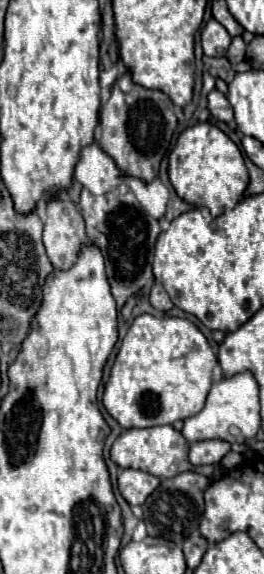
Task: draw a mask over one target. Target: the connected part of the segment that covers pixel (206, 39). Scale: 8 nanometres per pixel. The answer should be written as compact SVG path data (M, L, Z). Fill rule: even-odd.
M209 20L201 32L201 44L205 56L225 56L231 44L231 36L217 20Z

